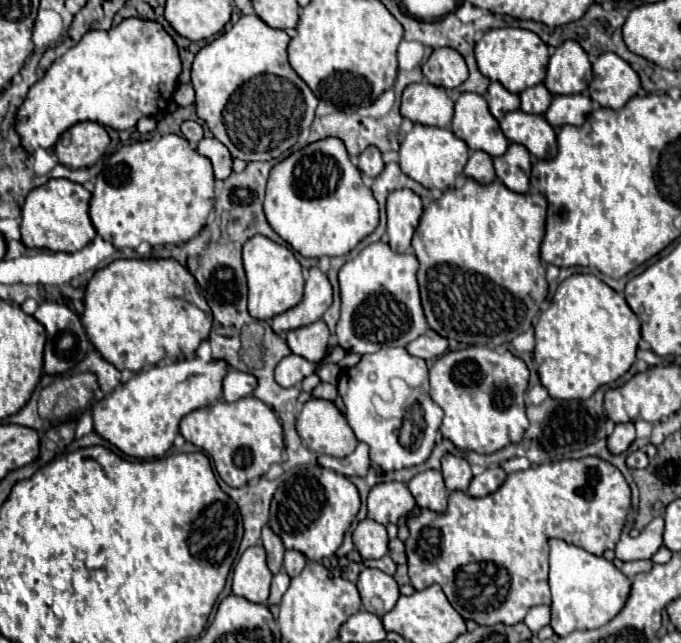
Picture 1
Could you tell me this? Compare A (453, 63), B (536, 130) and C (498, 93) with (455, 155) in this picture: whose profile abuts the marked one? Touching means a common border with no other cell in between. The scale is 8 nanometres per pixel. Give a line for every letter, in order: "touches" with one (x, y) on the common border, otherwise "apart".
A: apart
B: apart
C: apart

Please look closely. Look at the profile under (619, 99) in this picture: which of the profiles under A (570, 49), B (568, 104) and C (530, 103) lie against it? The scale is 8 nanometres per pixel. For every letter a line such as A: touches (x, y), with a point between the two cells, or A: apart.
A: touches (592, 76)
B: touches (591, 99)
C: apart

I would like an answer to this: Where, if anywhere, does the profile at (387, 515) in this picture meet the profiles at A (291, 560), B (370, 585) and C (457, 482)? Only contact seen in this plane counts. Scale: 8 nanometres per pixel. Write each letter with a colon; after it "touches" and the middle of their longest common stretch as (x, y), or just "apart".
A: apart
B: apart
C: apart

